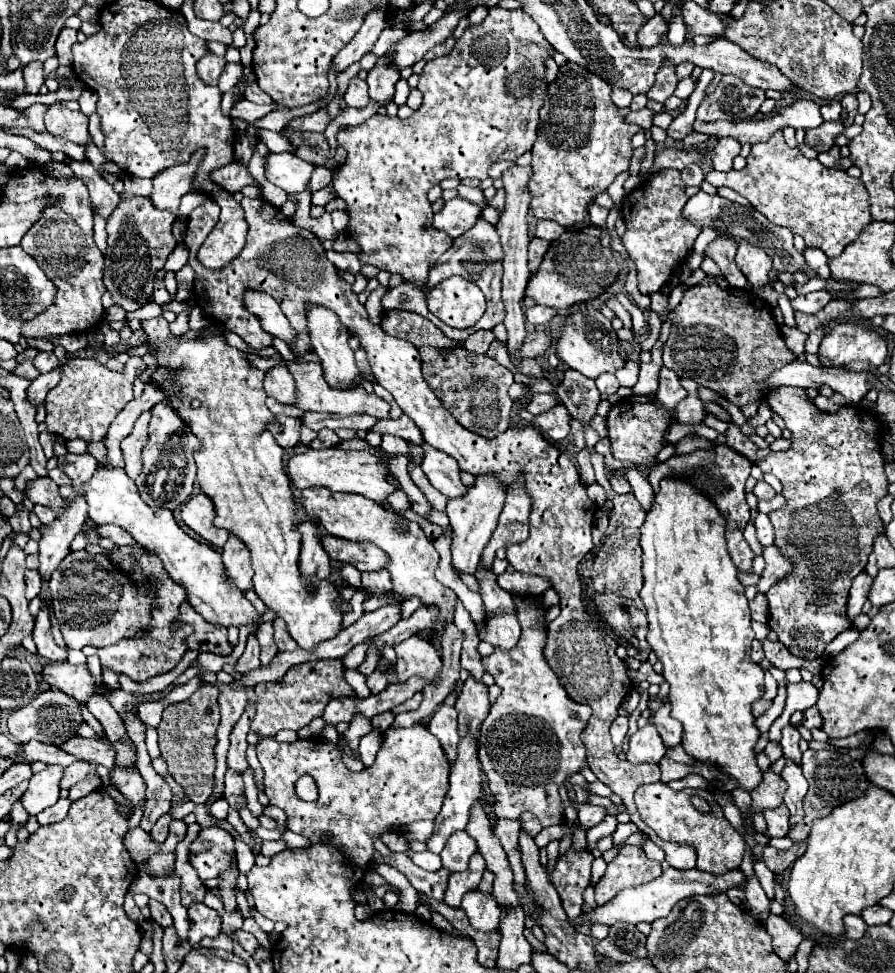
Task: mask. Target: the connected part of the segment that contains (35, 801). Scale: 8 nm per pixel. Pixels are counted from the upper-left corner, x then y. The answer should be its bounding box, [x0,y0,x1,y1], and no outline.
[22,764,64,814]

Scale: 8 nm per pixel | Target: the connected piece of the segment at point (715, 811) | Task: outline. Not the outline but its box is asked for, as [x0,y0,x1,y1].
[636,782,744,874]

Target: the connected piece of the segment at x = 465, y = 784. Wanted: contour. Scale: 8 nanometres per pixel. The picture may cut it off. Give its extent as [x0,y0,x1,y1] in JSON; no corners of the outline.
[426,736,482,854]

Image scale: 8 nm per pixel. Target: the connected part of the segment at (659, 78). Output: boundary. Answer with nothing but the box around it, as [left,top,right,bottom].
[646,64,678,104]

